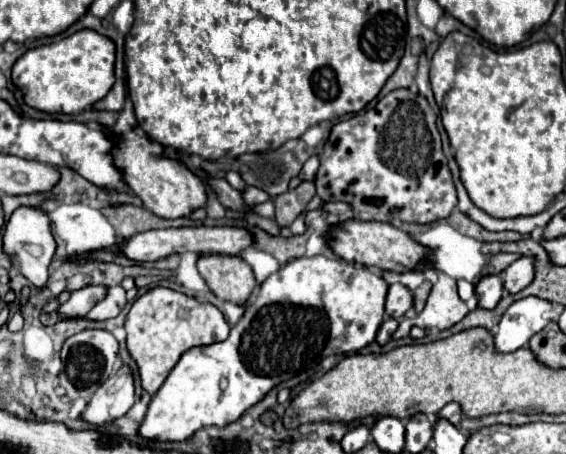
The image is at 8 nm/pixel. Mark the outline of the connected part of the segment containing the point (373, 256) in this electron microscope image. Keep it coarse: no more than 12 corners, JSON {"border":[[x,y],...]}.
{"border":[[342,221],[332,249],[348,263],[414,271],[430,249],[378,221]]}

